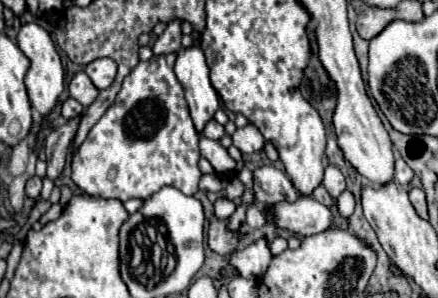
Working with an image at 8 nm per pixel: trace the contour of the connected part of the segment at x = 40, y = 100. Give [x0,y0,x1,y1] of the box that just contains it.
[17,23,65,115]

